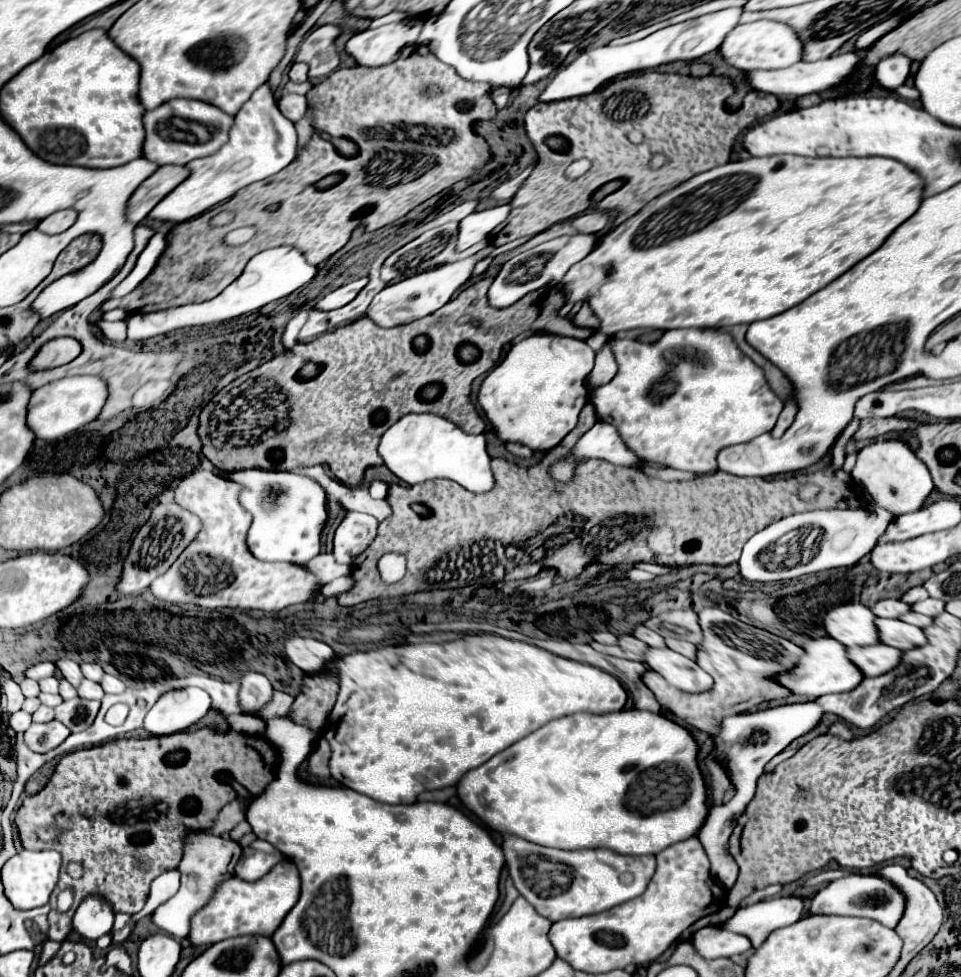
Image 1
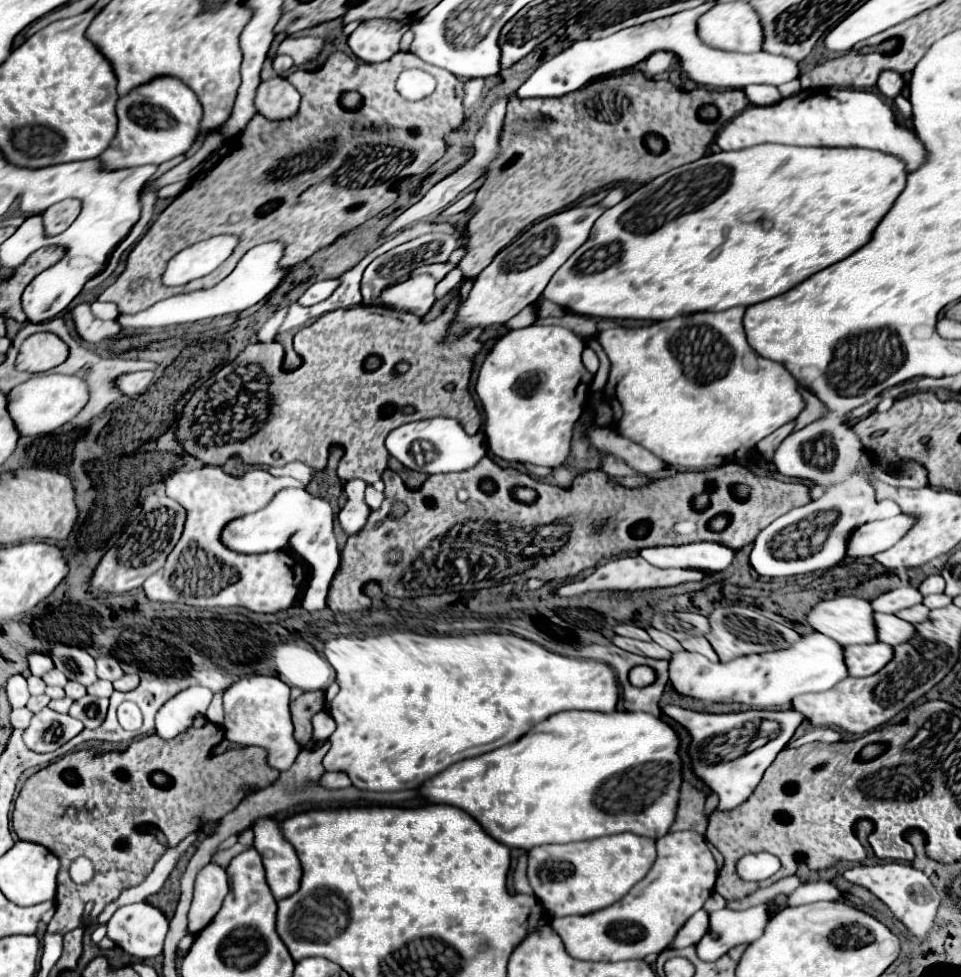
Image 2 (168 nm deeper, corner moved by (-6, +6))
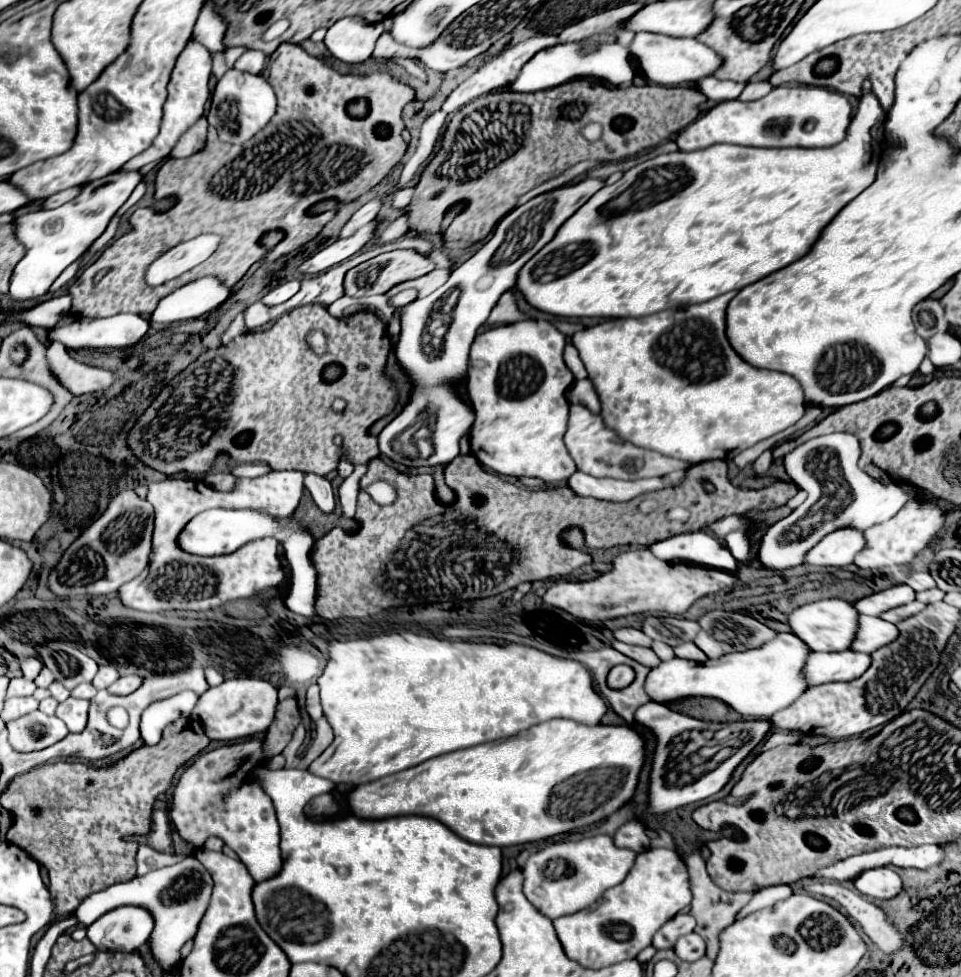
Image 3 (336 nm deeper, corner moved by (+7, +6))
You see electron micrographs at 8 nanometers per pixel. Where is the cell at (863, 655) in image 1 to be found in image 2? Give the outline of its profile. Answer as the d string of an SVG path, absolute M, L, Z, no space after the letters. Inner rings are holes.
M885 642L847 646L845 654L847 654L847 668L851 668L851 676L871 676L879 672L893 658L893 646Z

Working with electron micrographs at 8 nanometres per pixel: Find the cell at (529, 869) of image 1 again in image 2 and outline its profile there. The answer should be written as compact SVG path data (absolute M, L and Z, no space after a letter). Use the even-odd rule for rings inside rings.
M637 834L603 836L597 840L585 840L573 844L543 844L527 850L527 878L535 896L541 900L551 918L569 914L591 914L621 900L639 880L645 878L655 858L657 858L655 840L639 838Z

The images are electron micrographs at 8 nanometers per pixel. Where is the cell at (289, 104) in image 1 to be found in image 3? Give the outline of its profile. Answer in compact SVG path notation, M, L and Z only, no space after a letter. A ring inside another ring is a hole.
M232 68L216 82L216 88L210 96L210 110L206 118L208 124L220 132L222 142L244 144L270 122L274 112L276 112L276 94L272 86L266 82L266 78L260 78L260 74L246 74Z

